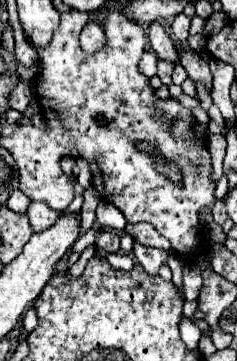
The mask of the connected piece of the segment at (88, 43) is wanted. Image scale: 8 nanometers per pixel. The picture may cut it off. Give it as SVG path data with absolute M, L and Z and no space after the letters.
M94 22L88 23L80 34L81 49L88 55L96 54L98 50L102 50L106 46L106 38L104 38L104 30L100 26L96 26Z

